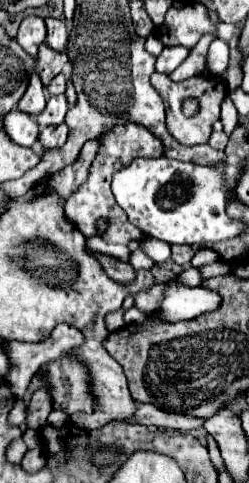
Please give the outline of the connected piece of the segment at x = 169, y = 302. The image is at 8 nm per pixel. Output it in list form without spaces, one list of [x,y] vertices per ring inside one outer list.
[[[173,281],[167,289],[165,301],[155,313],[163,315],[167,321],[181,321],[213,311],[219,307],[219,303],[221,297],[215,291],[209,291],[205,287],[185,287]]]

